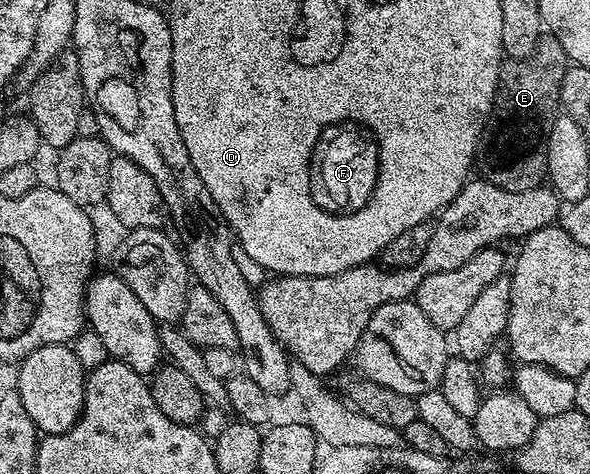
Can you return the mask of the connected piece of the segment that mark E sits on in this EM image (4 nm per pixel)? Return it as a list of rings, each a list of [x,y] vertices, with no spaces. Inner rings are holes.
[[[553,35],[540,36],[539,42],[524,57],[504,60],[499,66],[499,86],[495,88],[493,112],[479,134],[479,143],[475,147],[474,164],[478,176],[493,183],[505,191],[524,193],[527,189],[538,189],[544,184],[547,175],[547,136],[553,127],[555,118],[561,109],[559,92],[561,79],[569,67],[569,58],[565,47]]]

